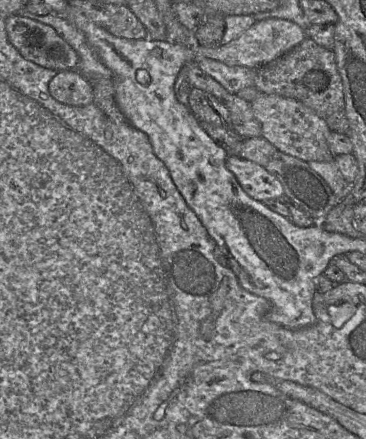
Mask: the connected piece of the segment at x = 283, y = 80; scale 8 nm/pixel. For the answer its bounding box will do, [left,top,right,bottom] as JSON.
[254,37,348,135]

